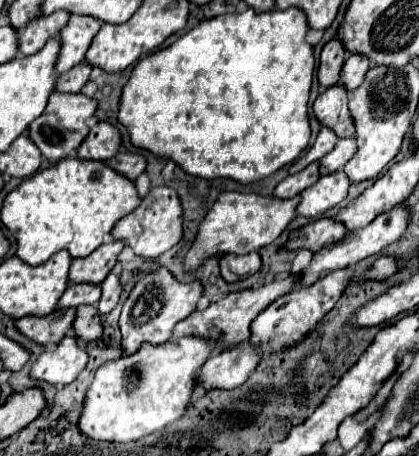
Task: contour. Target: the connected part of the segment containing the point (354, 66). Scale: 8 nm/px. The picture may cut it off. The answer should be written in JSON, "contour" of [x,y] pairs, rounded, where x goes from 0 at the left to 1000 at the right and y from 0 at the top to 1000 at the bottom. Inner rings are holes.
{"contour":[[[833,121],[819,151],[814,151],[814,178],[828,200],[842,200],[852,186],[862,186],[862,173],[871,169],[871,156],[881,151],[881,129],[866,121]]]}

